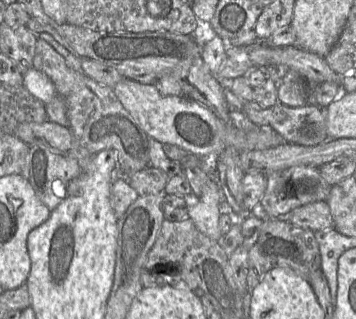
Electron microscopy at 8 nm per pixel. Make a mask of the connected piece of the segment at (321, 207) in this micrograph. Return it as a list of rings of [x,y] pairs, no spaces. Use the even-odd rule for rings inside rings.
[[[316,201],[297,207],[286,219],[297,227],[313,232],[334,227],[327,201]]]

